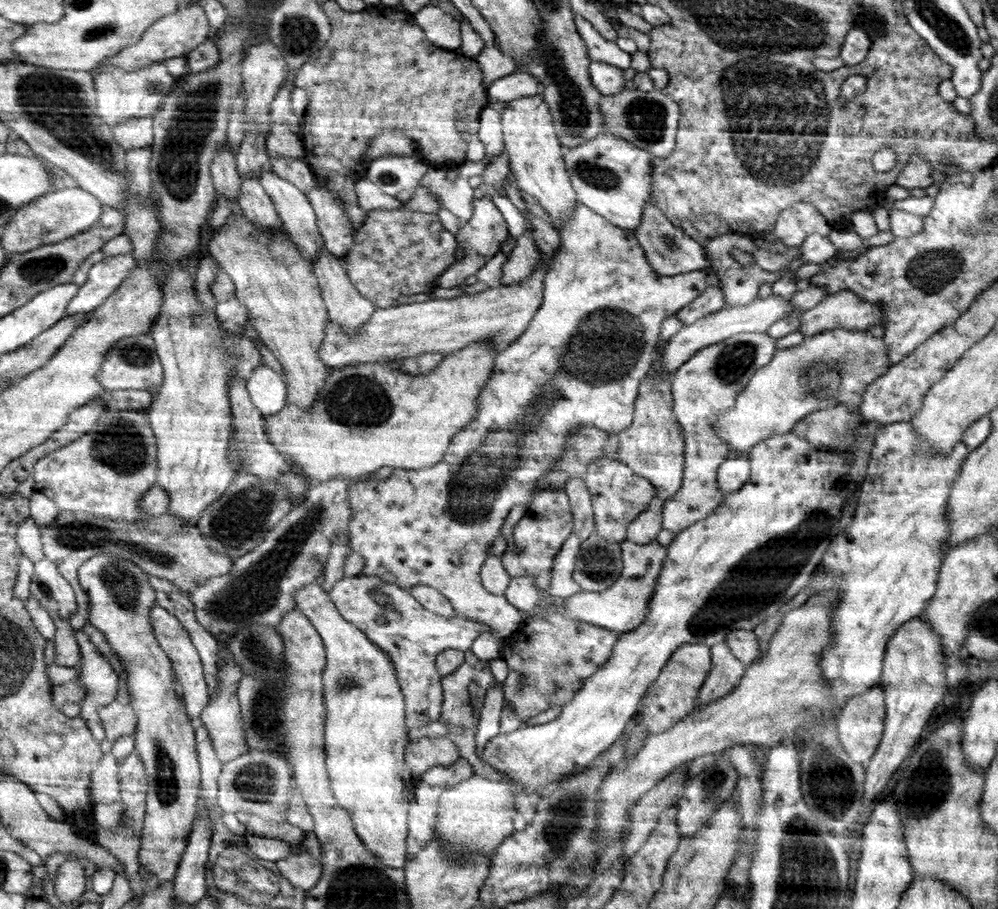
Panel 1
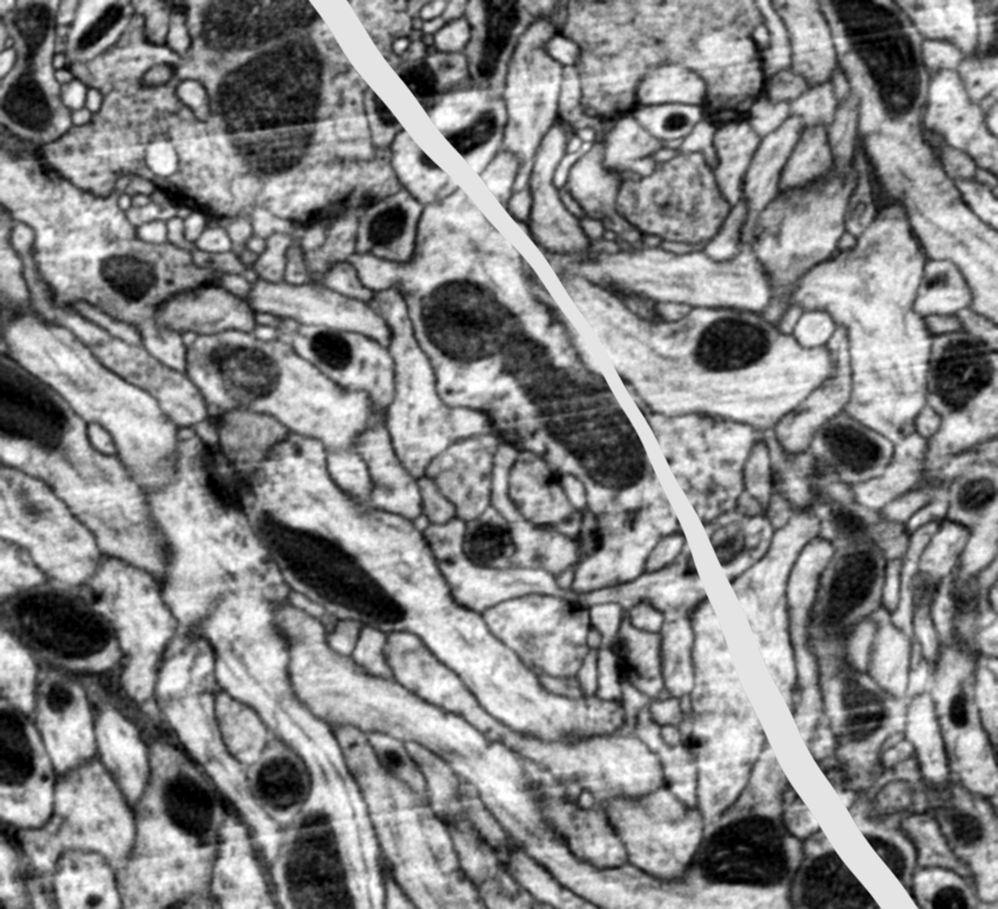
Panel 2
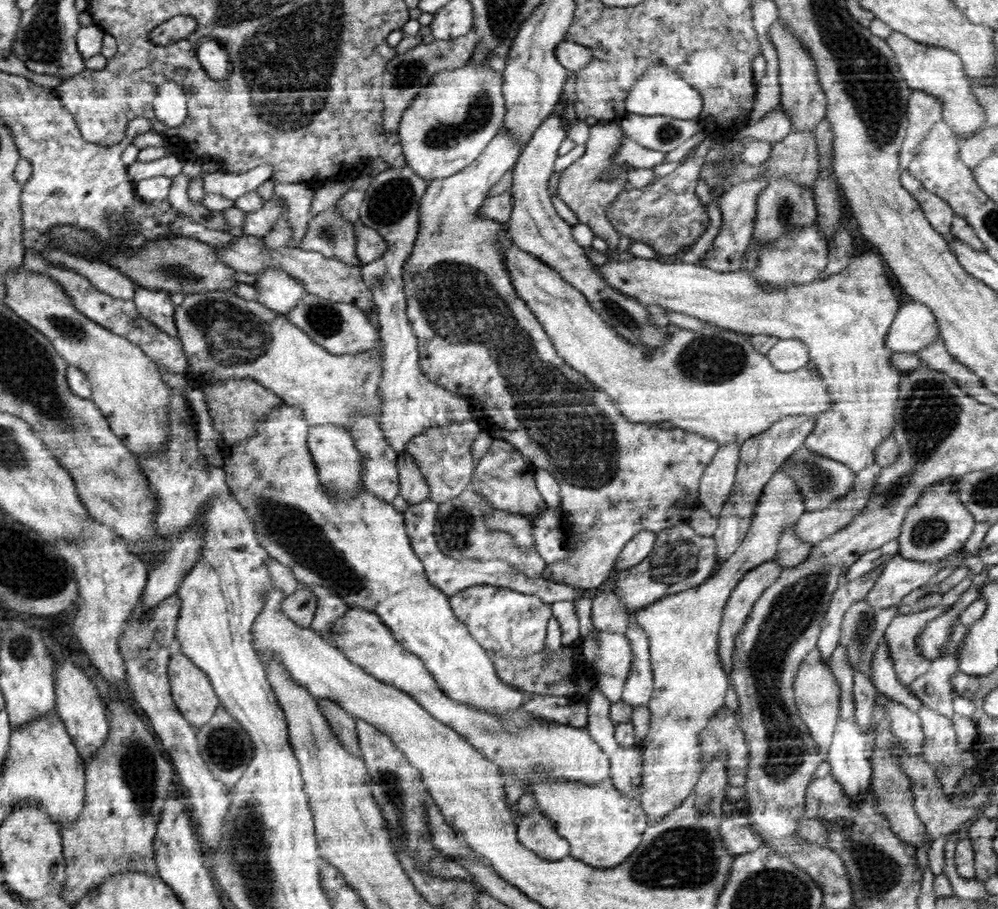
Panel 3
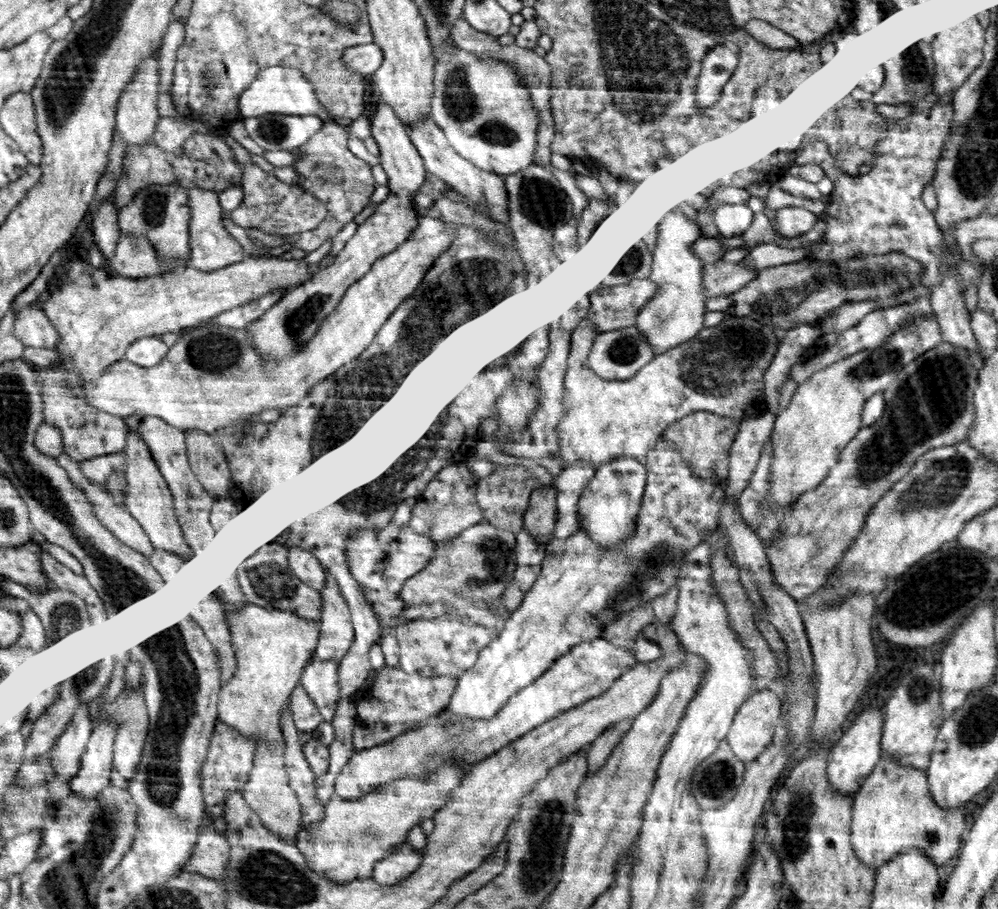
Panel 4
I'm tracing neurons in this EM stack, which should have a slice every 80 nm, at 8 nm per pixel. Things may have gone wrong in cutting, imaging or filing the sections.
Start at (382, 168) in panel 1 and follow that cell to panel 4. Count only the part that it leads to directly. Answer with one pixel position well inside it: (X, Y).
(277, 132)

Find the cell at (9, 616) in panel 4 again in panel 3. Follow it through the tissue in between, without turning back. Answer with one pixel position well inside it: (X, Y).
(933, 638)

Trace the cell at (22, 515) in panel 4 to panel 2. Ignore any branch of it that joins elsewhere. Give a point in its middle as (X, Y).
(983, 494)

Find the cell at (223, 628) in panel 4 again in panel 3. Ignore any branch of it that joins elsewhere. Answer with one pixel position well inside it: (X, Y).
(742, 599)

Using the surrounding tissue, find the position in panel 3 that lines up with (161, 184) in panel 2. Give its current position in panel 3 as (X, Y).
(168, 138)

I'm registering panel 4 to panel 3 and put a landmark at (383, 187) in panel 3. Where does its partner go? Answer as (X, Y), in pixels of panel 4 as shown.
(550, 187)

